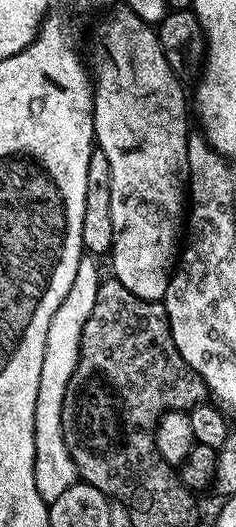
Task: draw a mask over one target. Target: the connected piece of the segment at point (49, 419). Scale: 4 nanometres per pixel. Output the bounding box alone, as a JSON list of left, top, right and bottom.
[35,255,103,505]

